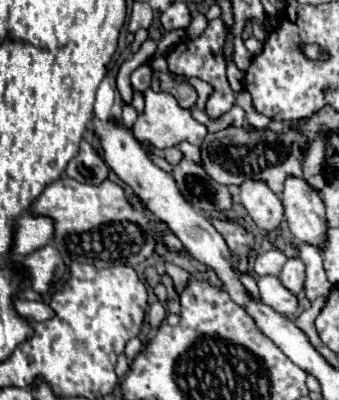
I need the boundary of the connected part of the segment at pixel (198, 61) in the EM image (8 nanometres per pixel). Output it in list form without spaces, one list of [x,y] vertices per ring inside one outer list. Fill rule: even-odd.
[[[214,19],[208,23],[206,31],[192,41],[182,41],[174,47],[174,51],[166,57],[168,69],[174,75],[184,75],[184,77],[198,77],[206,83],[212,85],[212,93],[206,99],[206,113],[208,111],[228,111],[234,105],[234,91],[226,79],[226,61],[222,57],[222,47],[226,41],[226,29],[222,19]]]

